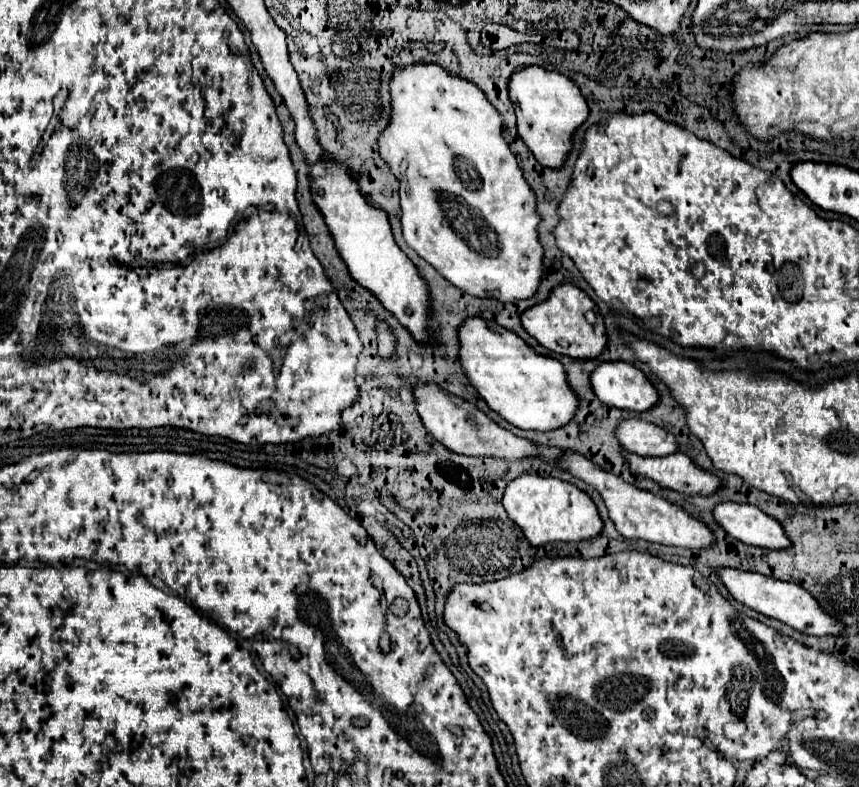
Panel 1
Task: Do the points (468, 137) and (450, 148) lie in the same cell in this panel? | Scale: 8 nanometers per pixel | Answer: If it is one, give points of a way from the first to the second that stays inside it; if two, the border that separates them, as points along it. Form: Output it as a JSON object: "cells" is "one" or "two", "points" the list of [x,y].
{"cells":"one","points":[[460,147]]}

